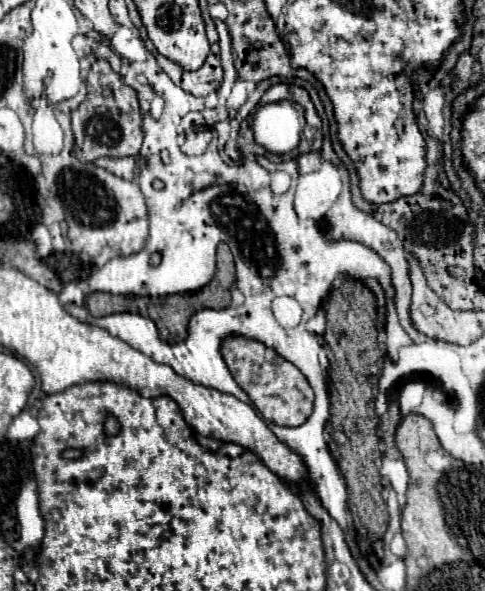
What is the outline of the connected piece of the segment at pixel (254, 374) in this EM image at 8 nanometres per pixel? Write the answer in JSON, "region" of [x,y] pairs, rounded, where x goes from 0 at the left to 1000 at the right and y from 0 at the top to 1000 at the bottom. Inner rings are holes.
{"region":[[[474,567],[458,577],[458,604],[478,638],[507,662],[548,712],[575,721],[614,723],[639,706],[647,689],[647,662],[639,648],[614,621],[577,604],[565,591],[503,567]]]}

